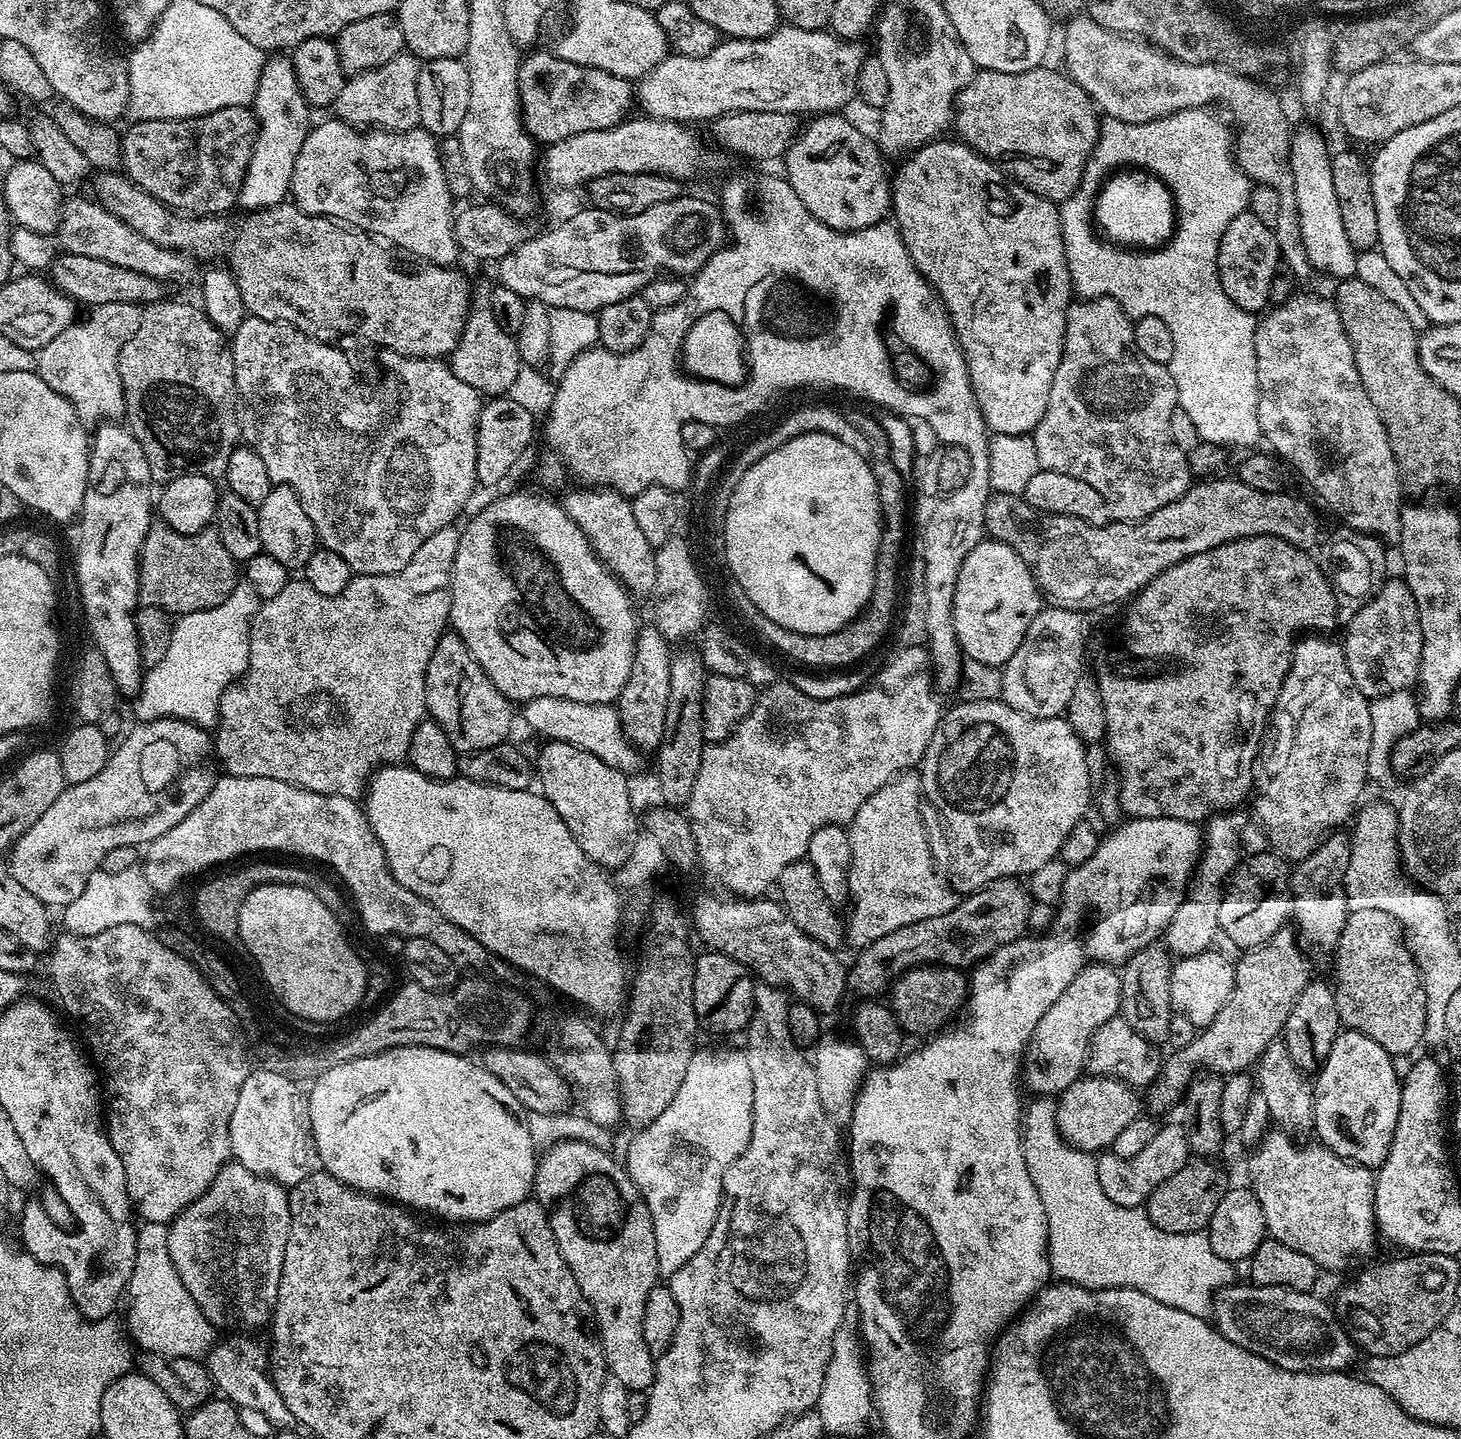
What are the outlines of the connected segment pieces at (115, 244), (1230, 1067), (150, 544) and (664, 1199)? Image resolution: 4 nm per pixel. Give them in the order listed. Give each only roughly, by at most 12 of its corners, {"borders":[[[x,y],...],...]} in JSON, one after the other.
{"borders":[[[67,197],[61,249],[161,282],[191,274],[185,253],[142,238],[95,199]],[[1297,933],[1235,961],[1214,1022],[1163,1057],[1154,1090],[1251,1069],[1310,982]],[[153,523],[139,603],[169,614],[218,606],[238,561],[212,526]],[[743,1051],[692,1053],[628,1148],[660,1276],[710,1234],[750,1142]]]}

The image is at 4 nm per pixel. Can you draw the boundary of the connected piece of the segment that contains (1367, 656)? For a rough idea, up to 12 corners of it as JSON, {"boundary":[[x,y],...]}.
{"boundary":[[1385,579],[1347,621],[1346,666],[1369,701],[1411,689],[1416,603]]}

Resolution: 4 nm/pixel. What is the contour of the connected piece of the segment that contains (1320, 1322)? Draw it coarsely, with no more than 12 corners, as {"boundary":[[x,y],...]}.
{"boundary":[[1233,1282],[1211,1319],[1234,1346],[1291,1372],[1358,1357],[1312,1292]]}

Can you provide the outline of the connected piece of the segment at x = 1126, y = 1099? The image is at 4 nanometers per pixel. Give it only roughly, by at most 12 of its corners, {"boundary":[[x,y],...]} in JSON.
{"boundary":[[1081,1075],[1056,1100],[1070,1148],[1100,1154],[1141,1115],[1115,1076]]}

